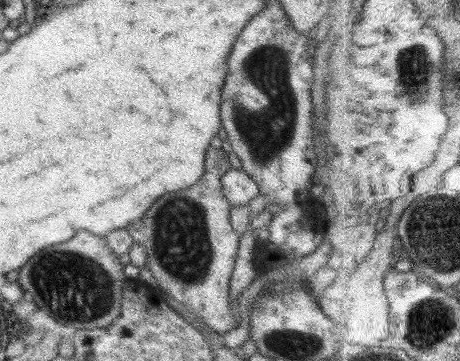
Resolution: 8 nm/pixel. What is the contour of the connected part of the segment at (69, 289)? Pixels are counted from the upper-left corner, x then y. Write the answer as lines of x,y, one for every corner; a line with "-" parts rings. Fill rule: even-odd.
78,230
65,242
47,246
37,252
18,269
16,283
29,292
35,306
59,324
67,324
76,329
103,328
110,325
120,313
119,301
122,286
127,279
123,265
118,256
107,246
104,237
95,236
86,230

